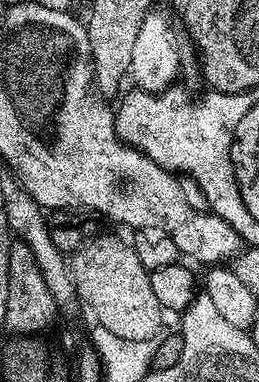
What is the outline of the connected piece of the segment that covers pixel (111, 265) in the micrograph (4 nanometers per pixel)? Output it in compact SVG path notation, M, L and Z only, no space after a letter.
M93 236L87 244L76 250L70 264L72 278L76 281L76 296L83 304L84 301L88 304L99 328L114 331L114 335L131 341L150 341L161 332L162 310L150 287L150 271L142 267L127 240Z

